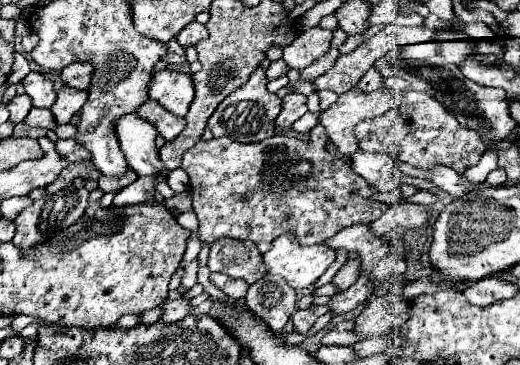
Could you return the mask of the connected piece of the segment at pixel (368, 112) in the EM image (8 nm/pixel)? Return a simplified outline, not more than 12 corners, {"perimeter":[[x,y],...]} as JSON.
{"perimeter":[[388,88],[344,92],[320,124],[346,156],[358,152],[352,128],[402,102]]}

